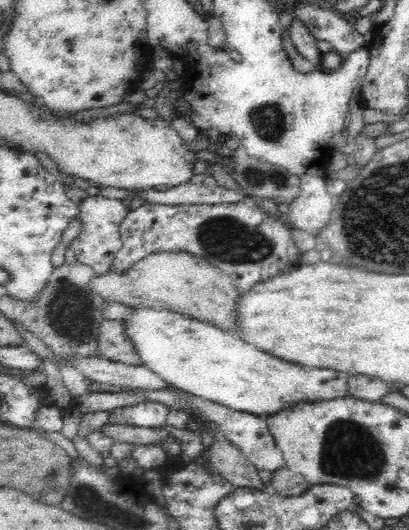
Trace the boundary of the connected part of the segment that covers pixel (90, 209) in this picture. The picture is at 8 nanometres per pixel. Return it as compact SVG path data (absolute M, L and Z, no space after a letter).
M99 194L83 198L78 205L77 219L81 222L81 230L78 237L72 240L70 248L74 251L78 263L92 267L96 275L108 274L114 256L123 247L119 228L130 210L120 199L110 199Z

